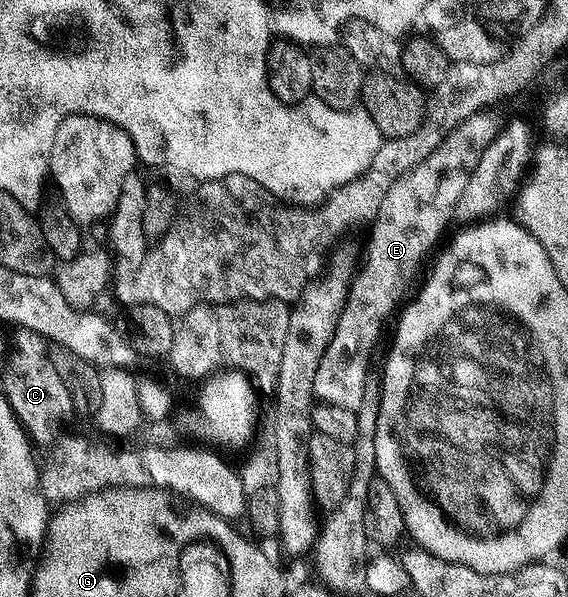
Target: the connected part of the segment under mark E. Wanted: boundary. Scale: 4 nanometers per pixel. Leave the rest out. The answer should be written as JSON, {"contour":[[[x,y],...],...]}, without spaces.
{"contour":[[[481,112],[468,116],[438,147],[432,156],[420,160],[416,168],[404,172],[392,188],[388,188],[388,196],[384,196],[384,204],[380,204],[378,215],[372,219],[374,228],[370,232],[370,244],[364,250],[364,257],[357,267],[355,276],[350,282],[350,291],[346,297],[344,308],[340,312],[340,320],[336,324],[336,332],[320,360],[320,368],[316,368],[314,381],[314,397],[319,403],[339,406],[342,409],[357,411],[358,405],[364,398],[366,379],[371,373],[370,356],[374,352],[374,345],[382,334],[382,328],[390,318],[390,313],[397,306],[410,286],[410,281],[418,272],[426,253],[441,238],[446,225],[451,225],[456,200],[460,200],[460,192],[464,192],[464,184],[472,176],[476,164],[482,153],[500,131],[500,122],[490,115]]]}

